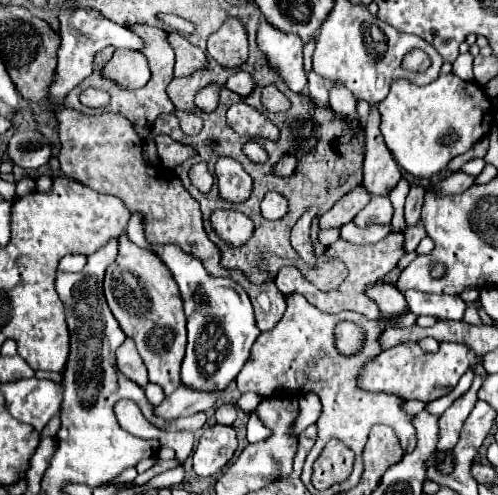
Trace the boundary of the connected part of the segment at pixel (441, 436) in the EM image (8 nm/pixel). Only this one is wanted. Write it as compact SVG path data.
M474 377L472 387L462 397L458 397L440 415L440 421L438 421L438 427L440 427L440 431L438 431L438 447L454 447L456 445L456 439L460 435L460 429L462 429L462 423L466 421L466 417L474 409L474 403L478 401L476 391L480 389L480 385L482 385L482 377Z

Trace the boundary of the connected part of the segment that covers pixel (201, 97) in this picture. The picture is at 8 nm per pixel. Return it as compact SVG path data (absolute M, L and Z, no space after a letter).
M208 85L208 89L198 92L195 97L195 105L204 111L214 111L218 103L218 89L214 85Z

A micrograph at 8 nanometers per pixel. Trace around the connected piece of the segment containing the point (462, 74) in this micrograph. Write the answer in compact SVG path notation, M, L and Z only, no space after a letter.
M466 53L466 55L458 55L458 59L452 63L452 71L454 75L458 75L460 79L464 81L474 81L474 75L472 75L472 55Z

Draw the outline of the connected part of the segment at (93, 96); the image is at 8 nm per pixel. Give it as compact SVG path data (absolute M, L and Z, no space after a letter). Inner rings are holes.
M86 89L86 91L82 91L80 101L88 107L104 107L104 105L108 105L110 95L106 91L100 91L100 89Z

